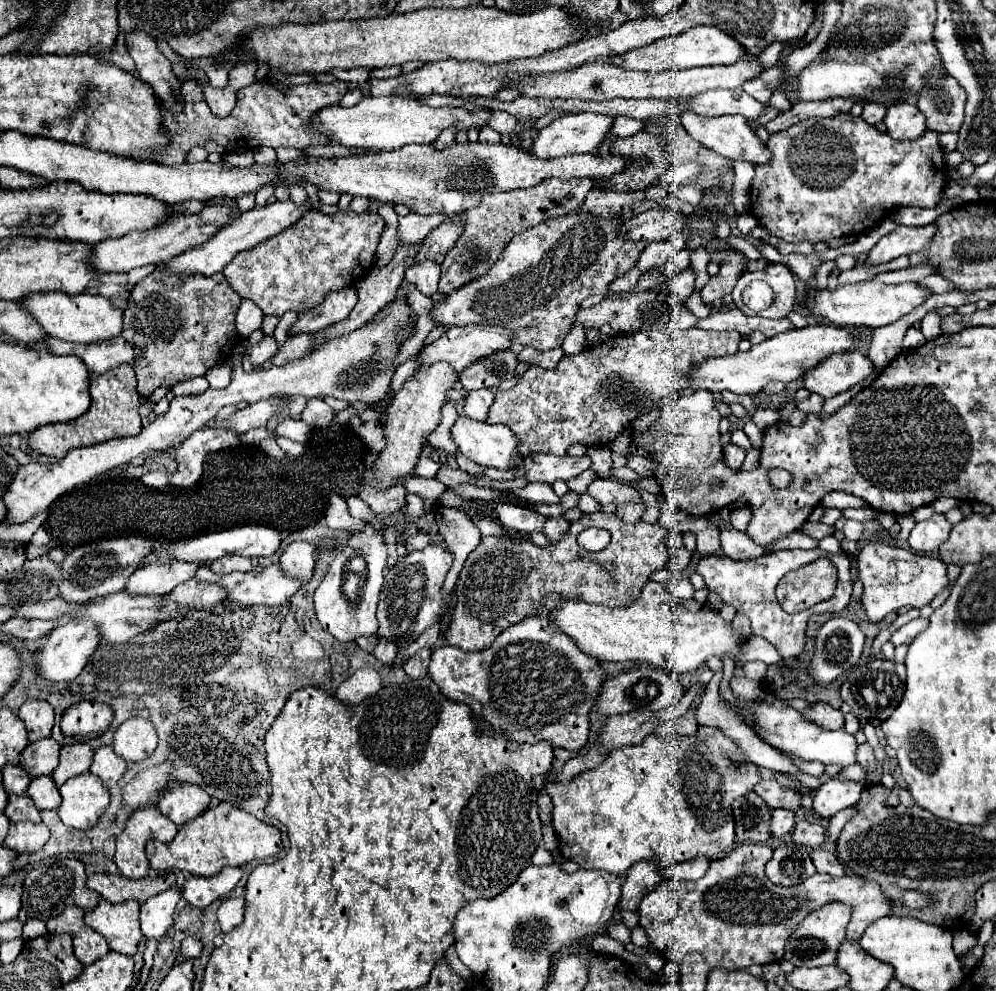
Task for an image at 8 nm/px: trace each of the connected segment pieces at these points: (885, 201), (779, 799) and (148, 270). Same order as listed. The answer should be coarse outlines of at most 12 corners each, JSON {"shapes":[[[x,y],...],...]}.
{"shapes":[[[863,117],[771,135],[751,215],[785,241],[861,235],[935,207],[937,131]],[[761,779],[755,791],[771,809],[801,809],[801,793]],[[154,264],[132,269],[128,273],[127,290],[133,289],[155,269]]]}

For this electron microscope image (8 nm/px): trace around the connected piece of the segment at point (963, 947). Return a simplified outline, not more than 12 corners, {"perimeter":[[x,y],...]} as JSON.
{"perimeter":[[953,929],[957,955],[973,949],[977,939],[965,929]]}

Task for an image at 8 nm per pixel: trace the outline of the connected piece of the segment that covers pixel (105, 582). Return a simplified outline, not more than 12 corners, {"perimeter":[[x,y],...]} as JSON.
{"perimeter":[[121,537],[73,549],[59,597],[85,603],[123,591],[151,547]]}

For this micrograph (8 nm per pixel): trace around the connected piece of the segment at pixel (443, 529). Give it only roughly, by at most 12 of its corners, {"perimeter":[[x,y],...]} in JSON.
{"perimeter":[[441,507],[437,523],[455,563],[443,583],[443,599],[455,587],[465,559],[481,533],[463,511]]}

